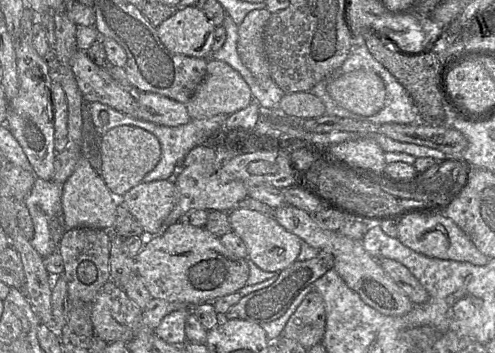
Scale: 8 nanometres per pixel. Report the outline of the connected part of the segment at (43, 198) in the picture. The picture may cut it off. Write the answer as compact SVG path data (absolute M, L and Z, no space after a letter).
M36 178L25 199L34 225L34 236L29 242L42 257L58 250L58 245L51 238L50 220L62 212L62 194L63 184Z

